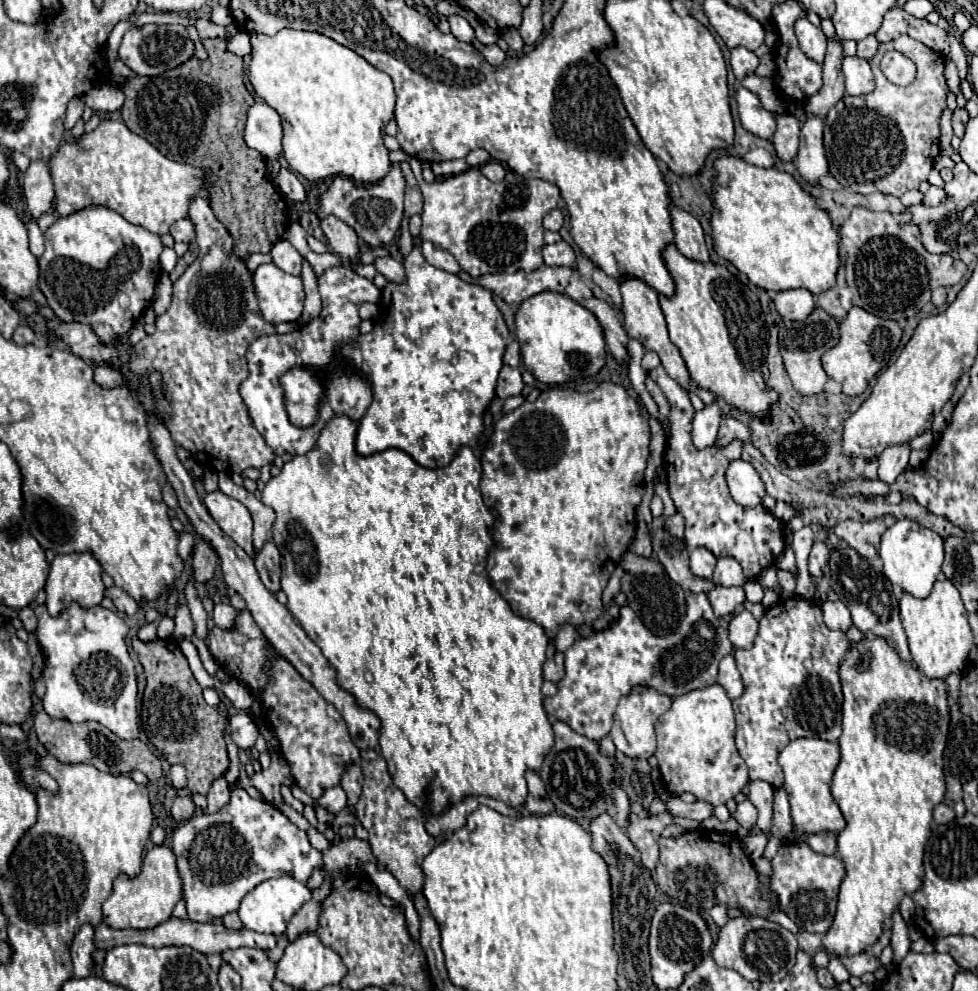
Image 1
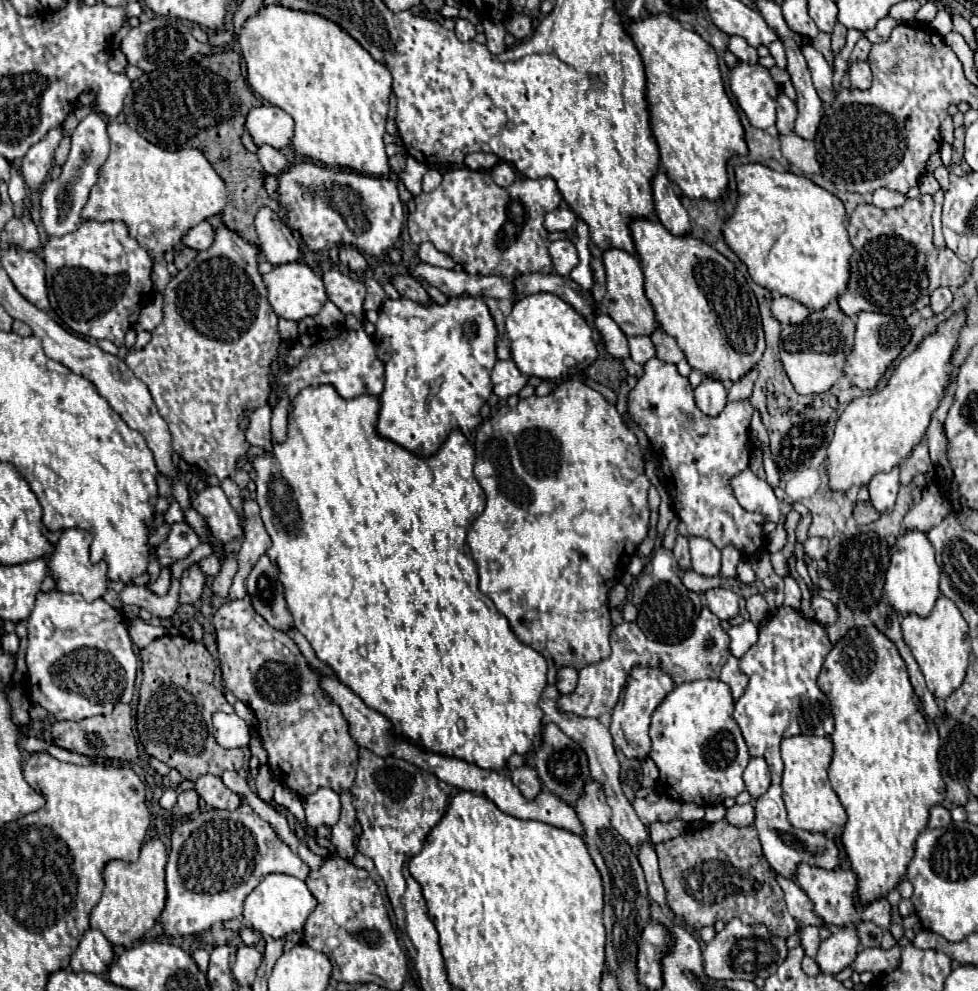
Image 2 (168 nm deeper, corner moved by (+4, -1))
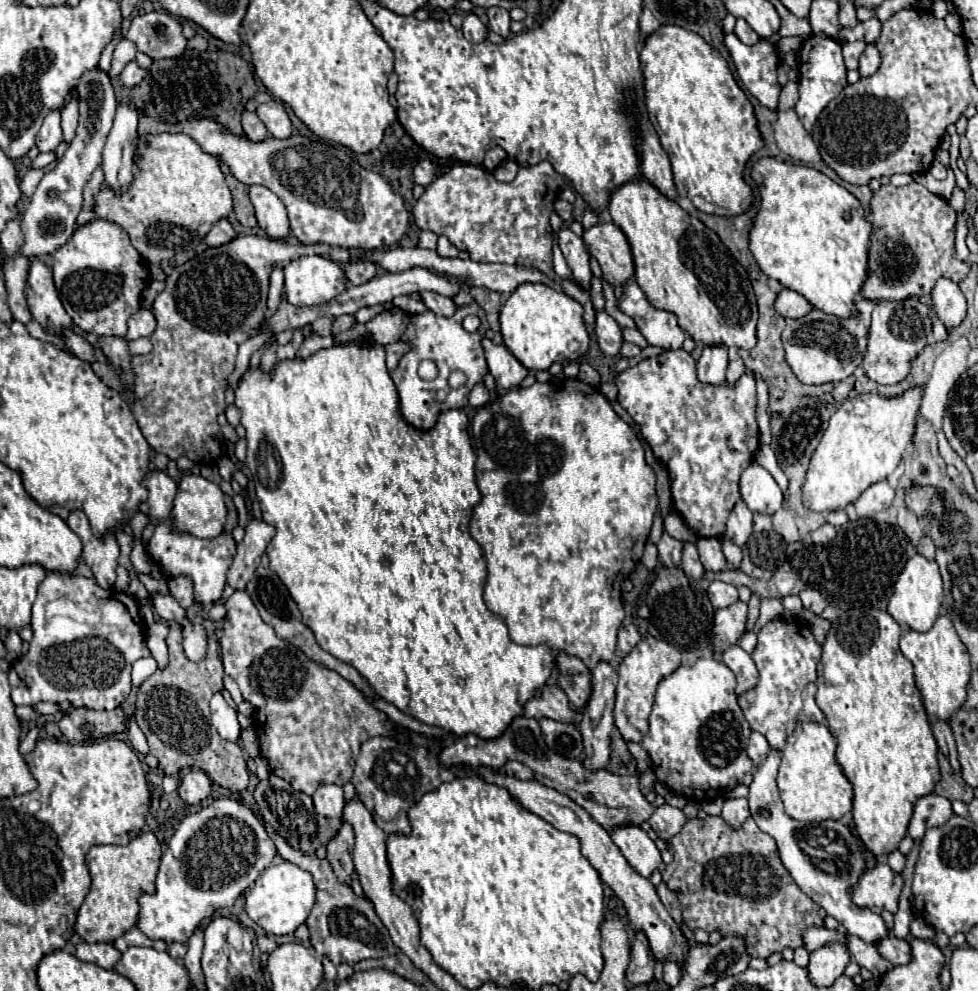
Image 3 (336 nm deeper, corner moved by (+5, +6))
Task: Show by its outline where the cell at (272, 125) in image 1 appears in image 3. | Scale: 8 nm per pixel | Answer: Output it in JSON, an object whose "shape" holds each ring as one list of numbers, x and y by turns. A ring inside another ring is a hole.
{"shape":[[271,100,267,104,257,106,257,116,269,130,273,138,289,138,293,134,293,126,289,120,289,114,281,100]]}

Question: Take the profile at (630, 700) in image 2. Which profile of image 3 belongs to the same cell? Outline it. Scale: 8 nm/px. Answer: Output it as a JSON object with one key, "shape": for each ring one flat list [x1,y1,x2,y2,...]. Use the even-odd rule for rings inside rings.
{"shape":[[653,636,643,638,627,658,619,662,619,682,617,682,617,700,615,700,615,724,627,742,641,742,643,736,647,734,647,718,651,714,653,698,655,698,655,688,657,684,673,674,679,668,681,652,673,646,669,646,663,640,657,640]]}

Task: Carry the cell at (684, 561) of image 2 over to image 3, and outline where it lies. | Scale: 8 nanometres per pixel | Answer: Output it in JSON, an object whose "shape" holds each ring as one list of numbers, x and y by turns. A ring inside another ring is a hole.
{"shape":[[683,542,683,558,681,558,681,568,687,576,695,578,695,580,703,580,705,568,699,562,699,554,693,542]]}

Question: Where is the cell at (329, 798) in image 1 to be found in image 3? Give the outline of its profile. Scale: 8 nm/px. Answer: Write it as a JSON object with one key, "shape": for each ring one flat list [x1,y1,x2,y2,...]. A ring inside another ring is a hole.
{"shape":[[323,784,319,786,319,790,315,790,313,794,313,804,315,804,315,812,319,816,325,818,341,818,343,816,343,788,335,786,335,784]]}

